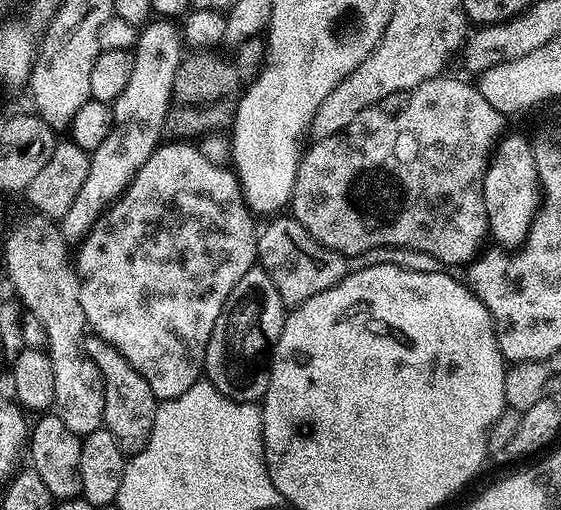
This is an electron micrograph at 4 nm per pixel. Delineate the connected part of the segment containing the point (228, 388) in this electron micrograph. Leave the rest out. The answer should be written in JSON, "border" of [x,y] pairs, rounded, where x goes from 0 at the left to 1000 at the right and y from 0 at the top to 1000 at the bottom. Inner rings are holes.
{"border":[[[458,520],[431,535],[431,551],[410,567],[410,582],[403,582],[396,614],[389,614],[381,653],[374,653],[362,725],[369,749],[380,751],[403,780],[426,790],[469,784],[481,755],[485,678],[503,653],[508,616],[503,582],[469,524]]]}

